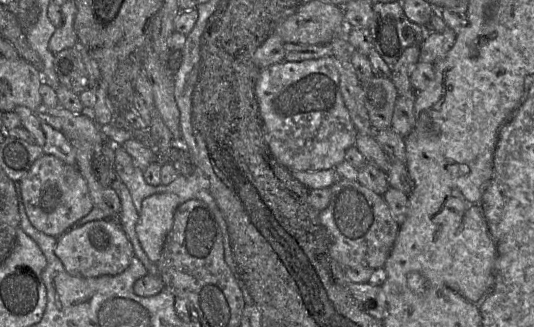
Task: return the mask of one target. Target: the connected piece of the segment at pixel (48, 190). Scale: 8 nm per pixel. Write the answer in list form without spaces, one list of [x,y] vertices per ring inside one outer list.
[[[42,154],[33,163],[19,186],[31,224],[40,232],[53,237],[60,237],[72,230],[71,227],[94,208],[87,183],[78,168],[50,154]]]

